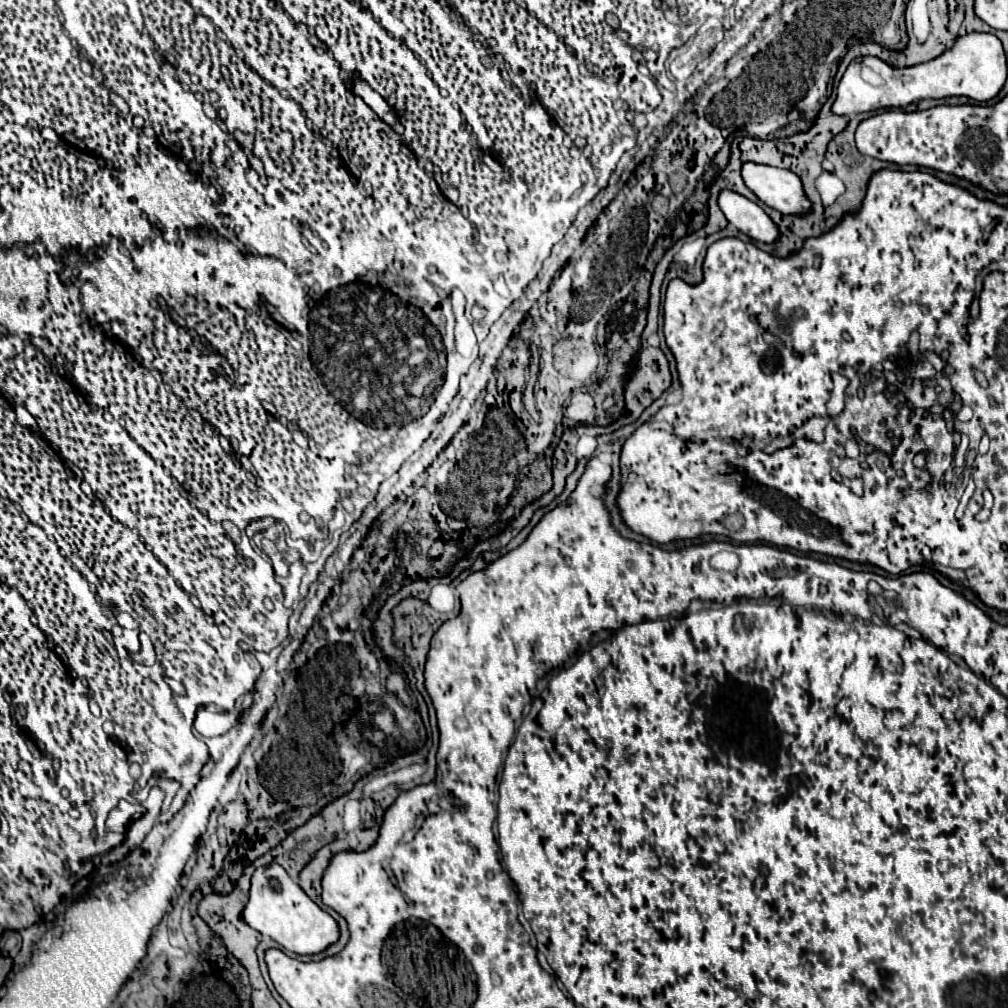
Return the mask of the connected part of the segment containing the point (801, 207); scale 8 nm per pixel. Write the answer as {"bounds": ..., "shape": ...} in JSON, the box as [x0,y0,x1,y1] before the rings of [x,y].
{"bounds":[740,161,810,215],"shape":[[[746,161],[740,173],[746,187],[768,207],[786,215],[808,211],[810,203],[804,199],[804,189],[796,173],[752,161]]]}

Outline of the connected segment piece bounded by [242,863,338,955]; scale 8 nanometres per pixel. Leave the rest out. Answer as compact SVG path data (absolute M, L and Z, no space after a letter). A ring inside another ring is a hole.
M270 863L268 867L258 867L254 871L250 885L250 899L242 911L242 917L252 929L272 937L284 949L298 955L320 953L338 939L336 921L304 893L300 885L292 881L292 877L278 863ZM270 877L274 877L280 883L280 891L274 891L270 887Z

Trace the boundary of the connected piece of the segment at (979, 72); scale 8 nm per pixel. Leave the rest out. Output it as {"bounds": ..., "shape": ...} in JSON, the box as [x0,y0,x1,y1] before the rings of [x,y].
{"bounds":[832,33,1006,115],"shape":[[[968,33],[956,37],[952,47],[946,49],[932,61],[912,65],[912,67],[892,67],[878,57],[858,57],[854,59],[836,91],[836,101],[832,103],[834,115],[854,115],[868,113],[884,107],[906,107],[920,99],[942,99],[950,95],[964,95],[976,101],[988,101],[998,95],[1006,81],[1006,53],[1002,43],[992,33]]]}

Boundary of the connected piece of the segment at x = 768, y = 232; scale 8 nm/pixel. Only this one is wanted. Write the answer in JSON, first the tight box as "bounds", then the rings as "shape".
{"bounds":[718,189,778,243],"shape":[[[722,189],[718,195],[718,207],[722,209],[728,223],[732,223],[750,239],[772,243],[778,237],[778,229],[772,219],[744,195],[730,189]]]}

